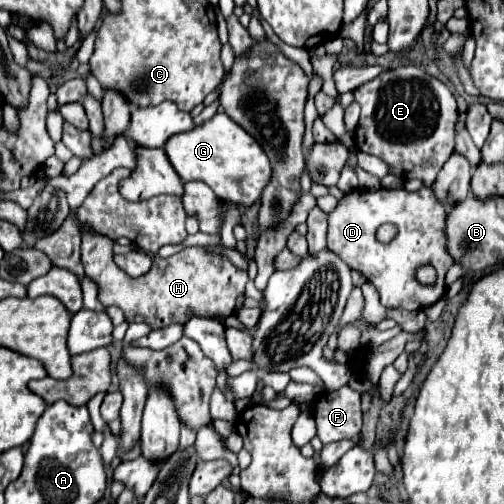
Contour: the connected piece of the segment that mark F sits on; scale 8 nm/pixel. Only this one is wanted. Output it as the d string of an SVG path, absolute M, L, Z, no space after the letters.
M345 386L339 392L323 394L313 404L317 436L325 445L349 438L355 440L363 428L361 396Z

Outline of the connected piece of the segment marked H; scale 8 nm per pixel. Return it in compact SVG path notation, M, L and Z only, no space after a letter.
M89 228L83 230L83 244L81 244L81 260L85 266L85 274L97 284L97 298L105 306L117 306L123 310L127 322L145 322L151 330L167 328L171 324L185 324L193 316L205 318L229 318L233 314L235 298L245 290L247 272L233 266L233 262L217 252L207 252L205 248L183 248L175 256L169 258L153 258L153 270L141 278L129 278L115 262L113 262L113 240L97 234Z

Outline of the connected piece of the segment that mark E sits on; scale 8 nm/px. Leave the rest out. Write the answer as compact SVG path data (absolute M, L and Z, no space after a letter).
M399 66L383 72L355 90L361 104L361 118L355 130L357 150L381 158L391 174L405 180L417 178L433 186L441 166L455 152L457 102L451 90L419 66Z

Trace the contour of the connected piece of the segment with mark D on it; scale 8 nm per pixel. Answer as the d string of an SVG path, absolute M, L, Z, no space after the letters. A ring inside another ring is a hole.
M421 188L417 192L401 190L355 190L347 194L345 200L329 214L329 232L327 232L327 246L337 250L345 262L353 270L359 270L381 294L381 304L391 308L405 308L405 310L423 310L433 302L441 300L447 284L445 274L447 268L453 264L453 258L445 254L445 208L435 198L431 188ZM391 222L399 228L399 234L393 242L381 244L375 238L375 232L381 224ZM421 264L431 264L437 270L437 284L435 286L421 286L415 280L415 270Z

